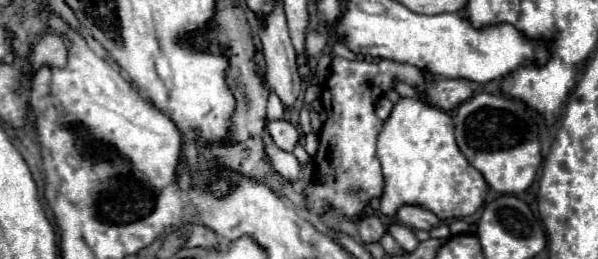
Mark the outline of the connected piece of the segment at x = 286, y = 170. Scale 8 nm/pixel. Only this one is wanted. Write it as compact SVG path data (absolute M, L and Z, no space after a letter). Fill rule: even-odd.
M263 131L263 143L265 143L265 151L267 155L271 157L273 161L273 167L287 179L287 181L297 181L299 179L299 173L301 173L301 167L299 167L299 161L293 153L287 153L287 151L281 151L279 147L275 147L275 143L271 141L269 133Z

